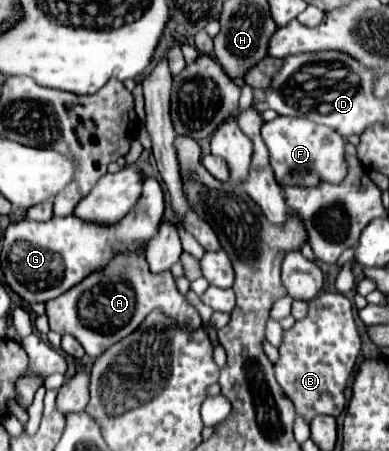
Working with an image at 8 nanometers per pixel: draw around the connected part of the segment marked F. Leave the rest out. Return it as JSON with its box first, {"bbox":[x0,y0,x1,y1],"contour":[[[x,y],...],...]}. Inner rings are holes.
{"bbox":[261,117,345,187],"contour":[[[275,117],[269,123],[263,123],[261,137],[269,149],[271,167],[275,171],[275,177],[287,185],[305,185],[313,187],[321,181],[339,183],[345,175],[345,139],[331,131],[329,127],[309,123],[307,119],[295,119],[295,117]]]}

